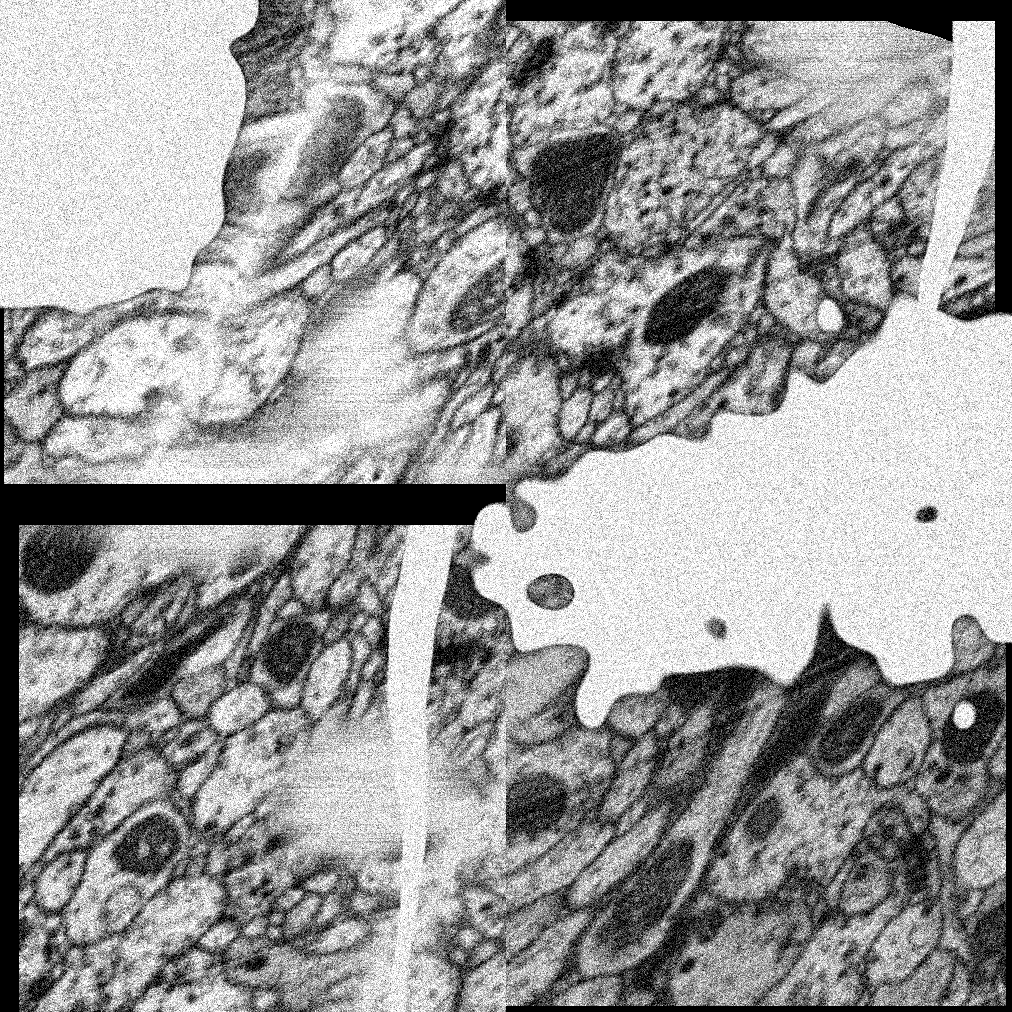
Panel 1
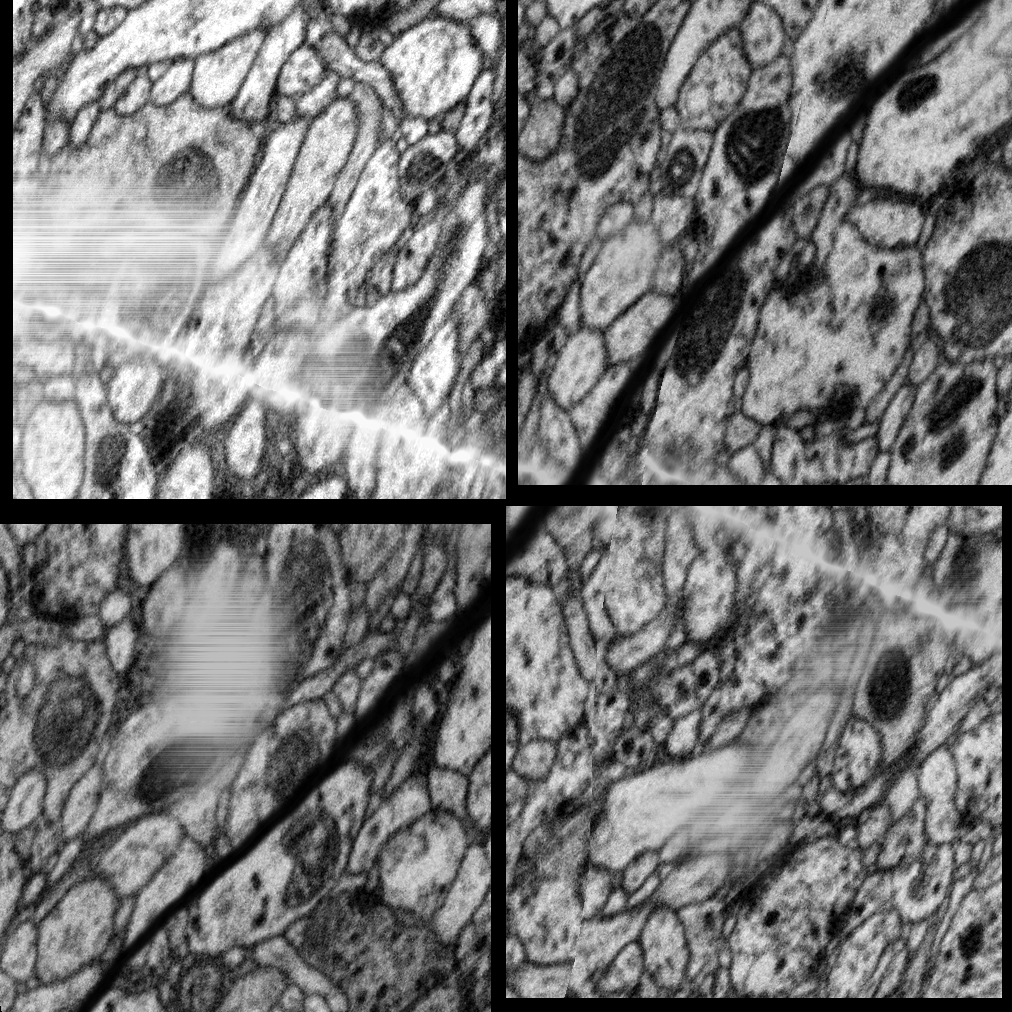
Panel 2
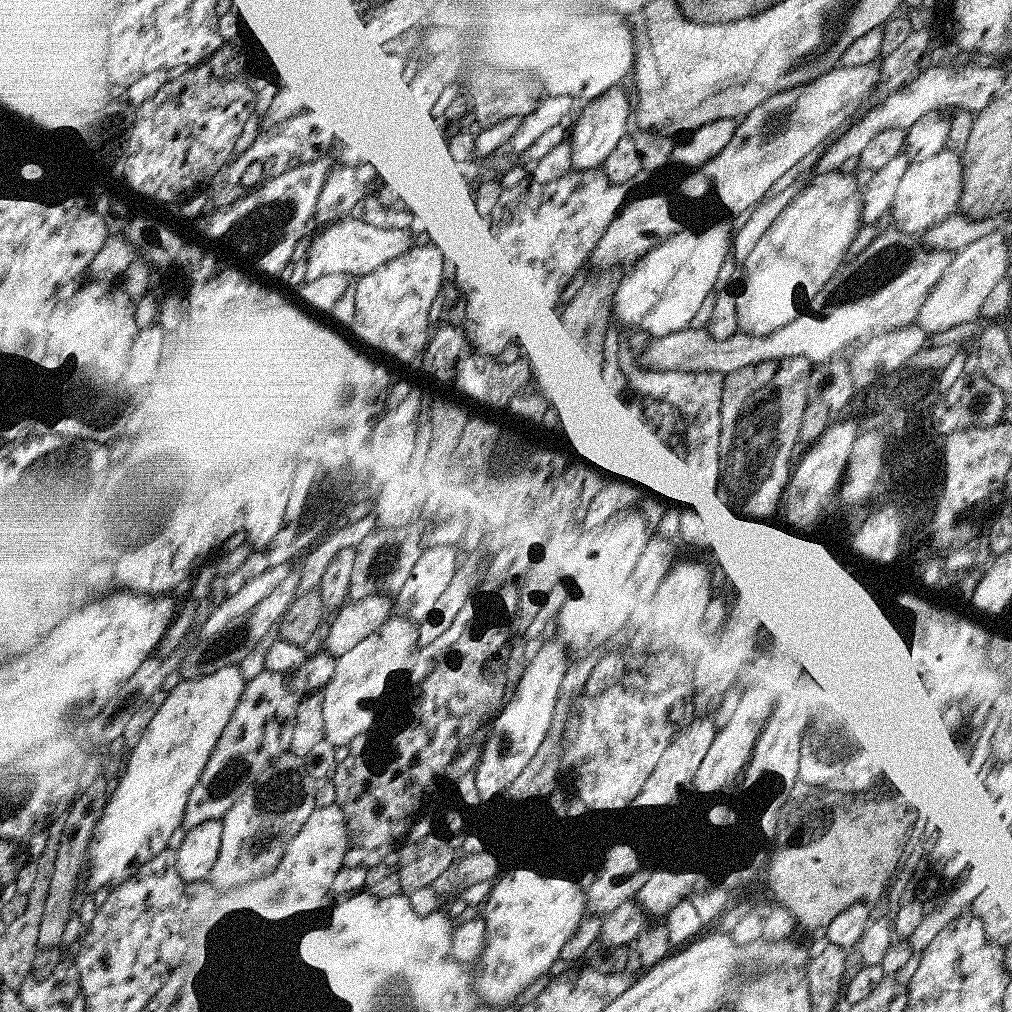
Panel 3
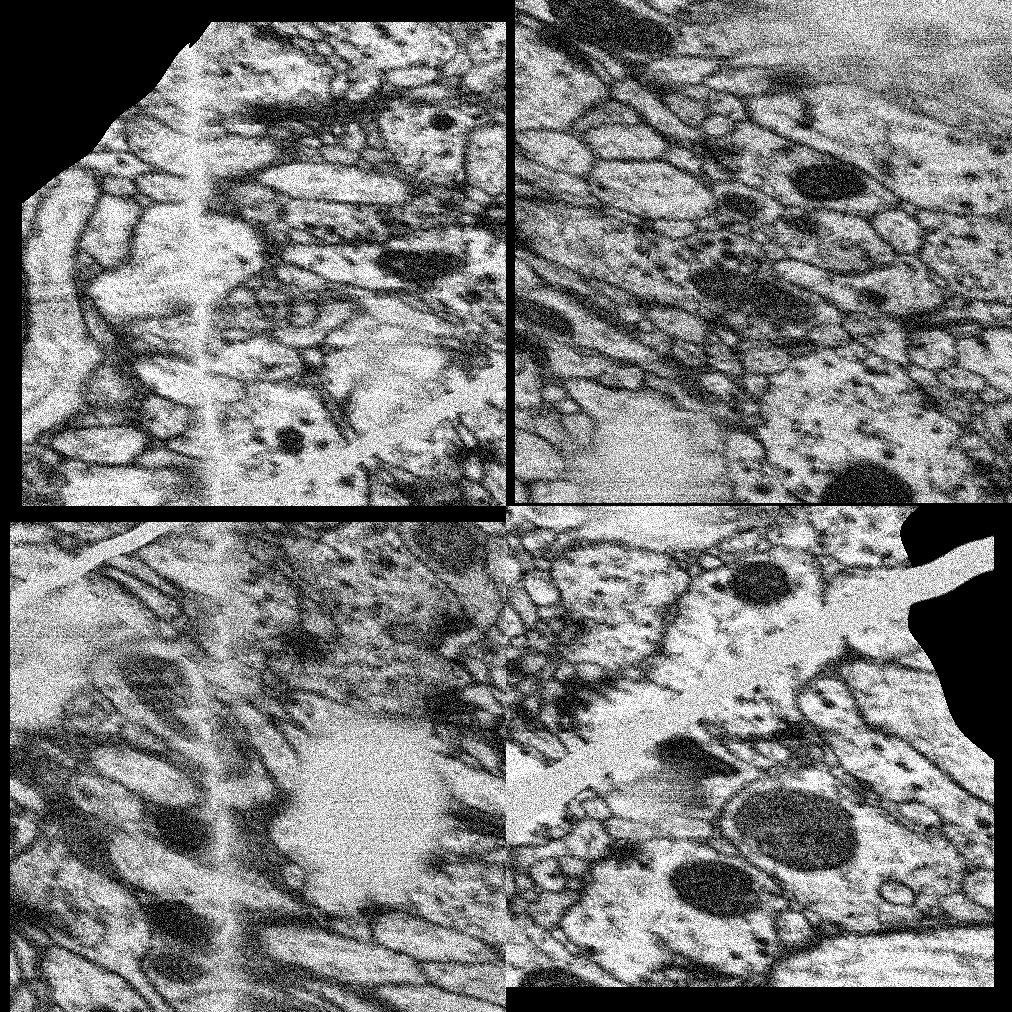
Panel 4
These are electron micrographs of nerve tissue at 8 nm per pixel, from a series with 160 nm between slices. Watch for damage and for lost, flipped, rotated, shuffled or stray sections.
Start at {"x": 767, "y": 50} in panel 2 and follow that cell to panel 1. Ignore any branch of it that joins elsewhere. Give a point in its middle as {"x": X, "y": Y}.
{"x": 58, "y": 883}

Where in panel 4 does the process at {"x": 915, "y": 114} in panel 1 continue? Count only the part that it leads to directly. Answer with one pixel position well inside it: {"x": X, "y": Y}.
{"x": 149, "y": 142}

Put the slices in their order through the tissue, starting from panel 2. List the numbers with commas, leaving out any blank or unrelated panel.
2, 4, 3, 1

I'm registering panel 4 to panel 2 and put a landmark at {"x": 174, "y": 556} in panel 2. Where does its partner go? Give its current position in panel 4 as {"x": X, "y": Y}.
{"x": 127, "y": 821}

